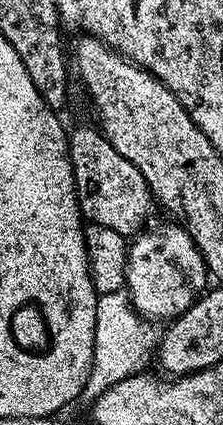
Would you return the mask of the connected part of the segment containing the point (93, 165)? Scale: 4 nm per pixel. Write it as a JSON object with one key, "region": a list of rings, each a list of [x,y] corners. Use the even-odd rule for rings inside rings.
{"region":[[[72,126],[67,136],[79,211],[88,224],[96,223],[125,237],[142,232],[153,208],[149,185],[141,177],[141,169],[117,153],[101,130],[92,127]]]}

